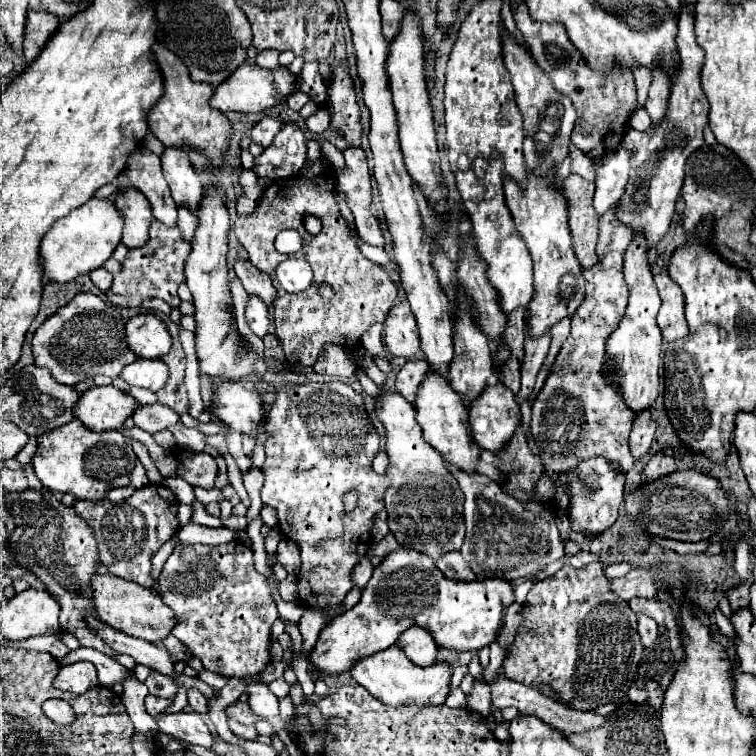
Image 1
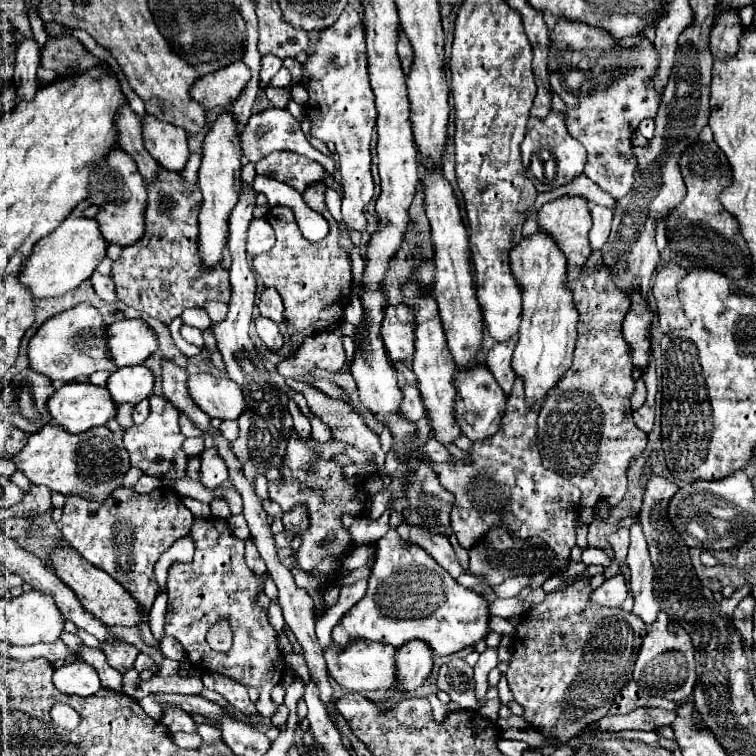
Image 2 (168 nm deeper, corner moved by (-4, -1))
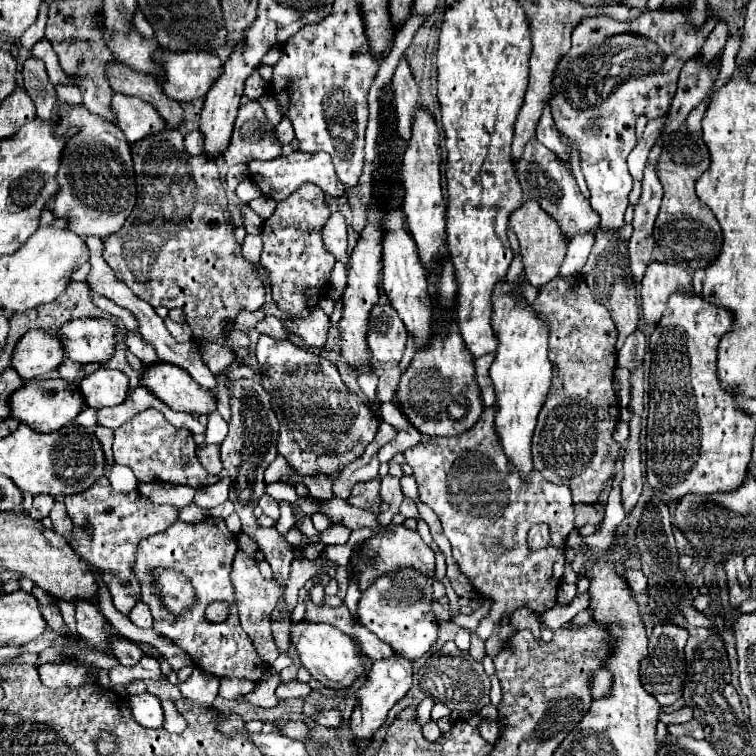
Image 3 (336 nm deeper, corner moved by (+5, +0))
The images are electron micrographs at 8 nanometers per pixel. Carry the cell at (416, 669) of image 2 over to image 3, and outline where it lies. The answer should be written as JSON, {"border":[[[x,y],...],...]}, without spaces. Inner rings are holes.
{"border":[[[394,654],[390,658],[382,658],[372,664],[364,686],[358,690],[358,706],[354,708],[352,718],[350,718],[350,728],[362,740],[362,744],[366,744],[368,738],[384,724],[388,710],[400,698],[404,698],[410,686],[412,686],[412,662],[408,662],[404,656]]]}

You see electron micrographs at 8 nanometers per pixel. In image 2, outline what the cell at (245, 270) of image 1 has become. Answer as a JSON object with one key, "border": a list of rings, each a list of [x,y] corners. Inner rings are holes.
{"border":[[[265,289],[261,293],[259,299],[259,311],[263,317],[275,321],[275,323],[283,323],[283,301],[279,297],[279,293],[275,289]]]}

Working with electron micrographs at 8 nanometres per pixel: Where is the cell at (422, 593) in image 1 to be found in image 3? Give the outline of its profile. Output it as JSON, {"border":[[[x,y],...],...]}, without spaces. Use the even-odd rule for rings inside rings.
{"border":[[[396,568],[382,574],[360,596],[358,622],[390,644],[394,652],[418,660],[436,644],[440,630],[440,620],[432,612],[432,584],[434,578],[420,574],[416,568]]]}

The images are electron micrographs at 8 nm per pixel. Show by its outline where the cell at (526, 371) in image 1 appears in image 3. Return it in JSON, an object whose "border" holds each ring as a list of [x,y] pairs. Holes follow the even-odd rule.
{"border":[[[494,406],[482,412],[480,420],[474,424],[474,428],[470,428],[470,432],[454,438],[430,438],[428,444],[418,444],[418,448],[406,450],[404,456],[416,478],[420,500],[438,514],[442,530],[452,544],[452,554],[460,570],[470,578],[478,594],[494,600],[492,610],[480,620],[480,626],[476,628],[480,640],[488,640],[494,624],[500,622],[502,614],[514,612],[520,604],[528,604],[538,614],[546,608],[552,608],[556,604],[556,590],[562,582],[562,572],[566,564],[566,538],[574,530],[572,494],[570,488],[550,484],[536,470],[530,472],[528,480],[522,480],[514,464],[506,460],[502,444],[498,444],[498,432],[494,432]],[[540,522],[550,524],[552,540],[546,548],[542,548],[542,552],[530,552],[526,536],[528,530]]]}

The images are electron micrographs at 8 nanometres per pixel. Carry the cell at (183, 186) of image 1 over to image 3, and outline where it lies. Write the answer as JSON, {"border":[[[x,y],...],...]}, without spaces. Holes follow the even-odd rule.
{"border":[[[114,94],[112,110],[118,118],[118,126],[124,132],[128,144],[134,144],[138,140],[144,140],[146,136],[154,136],[158,132],[168,130],[166,120],[162,120],[162,116],[158,116],[158,112],[140,98]]]}

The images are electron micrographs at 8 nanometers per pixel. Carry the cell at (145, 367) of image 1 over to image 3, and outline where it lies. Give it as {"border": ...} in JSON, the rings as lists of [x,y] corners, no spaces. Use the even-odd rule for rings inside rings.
{"border":[[[98,368],[78,384],[78,390],[92,408],[116,406],[122,404],[128,396],[128,376],[120,370]]]}

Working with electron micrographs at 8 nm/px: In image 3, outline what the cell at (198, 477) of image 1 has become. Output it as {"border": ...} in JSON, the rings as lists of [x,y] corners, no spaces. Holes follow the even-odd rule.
{"border":[[[204,444],[198,446],[198,460],[202,464],[202,468],[210,474],[210,476],[218,476],[224,468],[222,468],[222,460],[220,460],[220,446],[218,444]]]}

